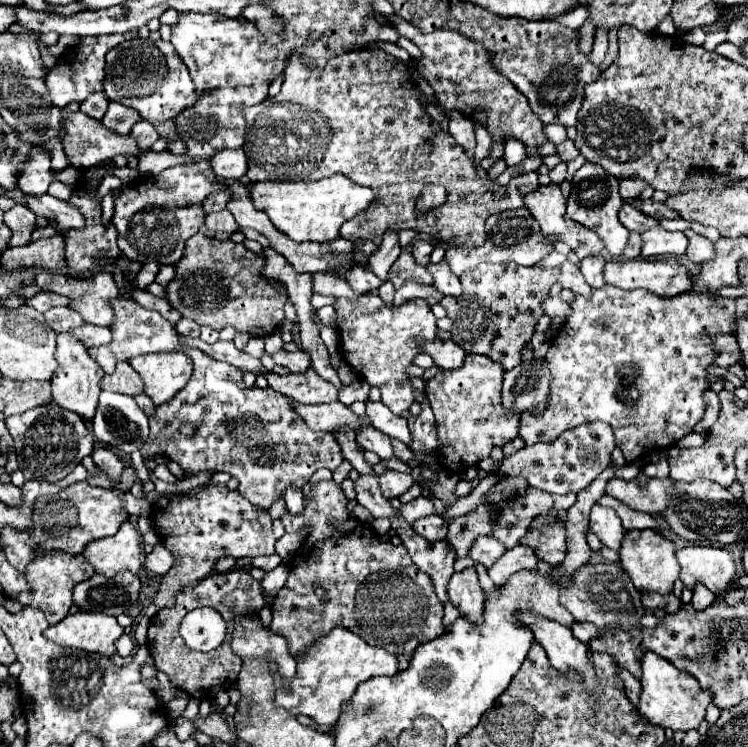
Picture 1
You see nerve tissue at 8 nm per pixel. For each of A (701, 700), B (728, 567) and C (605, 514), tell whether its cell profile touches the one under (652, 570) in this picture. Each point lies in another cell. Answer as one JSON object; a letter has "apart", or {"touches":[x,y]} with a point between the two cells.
{"A":"apart","B":{"touches":[677,561]},"C":{"touches":[621,541]}}

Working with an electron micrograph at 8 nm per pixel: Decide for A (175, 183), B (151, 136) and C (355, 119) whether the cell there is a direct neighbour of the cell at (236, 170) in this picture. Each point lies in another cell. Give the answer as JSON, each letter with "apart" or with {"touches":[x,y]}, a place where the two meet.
{"A":{"touches":[215,172]},"B":"apart","C":{"touches":[246,158]}}

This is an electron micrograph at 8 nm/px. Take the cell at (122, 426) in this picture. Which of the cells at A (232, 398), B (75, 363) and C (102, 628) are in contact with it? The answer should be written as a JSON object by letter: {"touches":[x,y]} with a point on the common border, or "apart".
{"A":{"touches":[148,435]},"B":{"touches":[96,405]},"C":"apart"}

